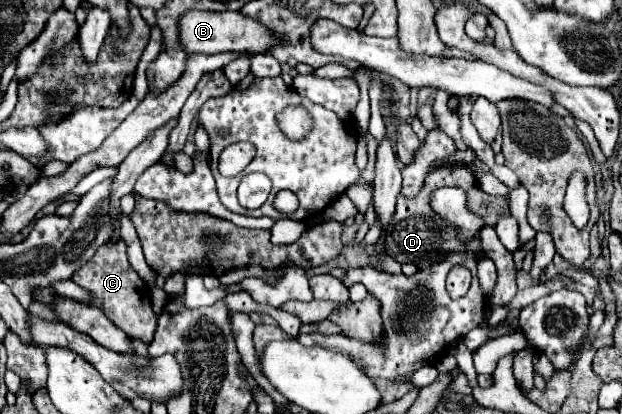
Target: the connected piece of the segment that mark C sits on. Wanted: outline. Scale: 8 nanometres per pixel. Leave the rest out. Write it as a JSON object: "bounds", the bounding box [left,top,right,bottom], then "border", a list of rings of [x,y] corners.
{"bounds":[73,243,157,343],"border":[[[125,243],[117,245],[103,245],[97,249],[91,261],[87,261],[79,271],[73,281],[95,297],[97,305],[103,305],[105,315],[123,331],[127,331],[129,337],[139,337],[141,341],[149,343],[155,335],[157,329],[157,315],[151,309],[151,299],[149,299],[149,287],[145,281],[139,279],[139,275],[131,269],[127,255],[125,255]]]}

